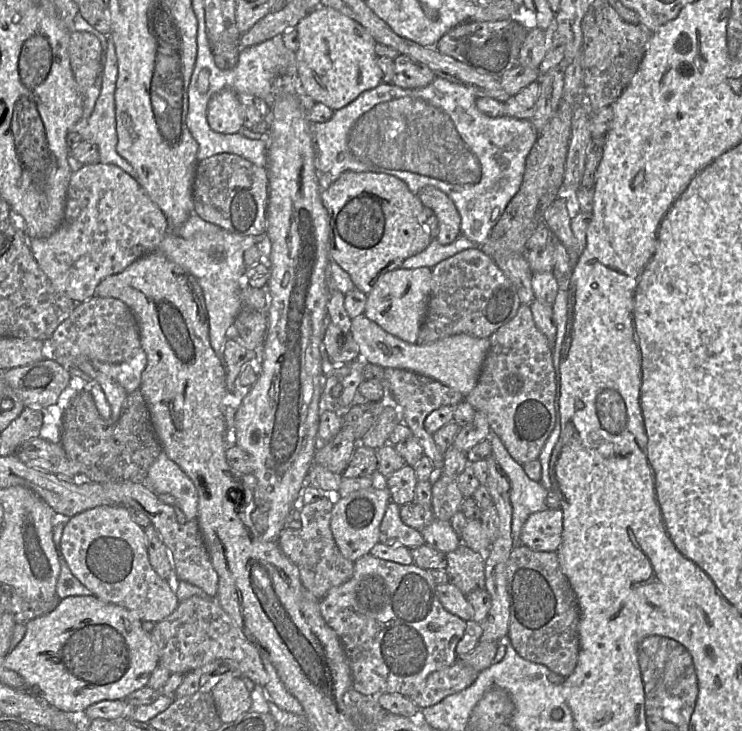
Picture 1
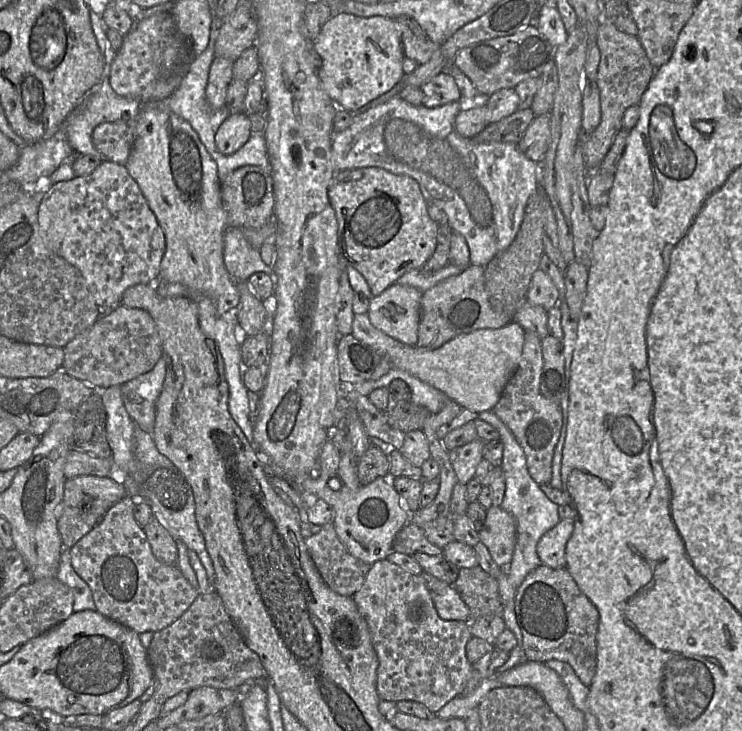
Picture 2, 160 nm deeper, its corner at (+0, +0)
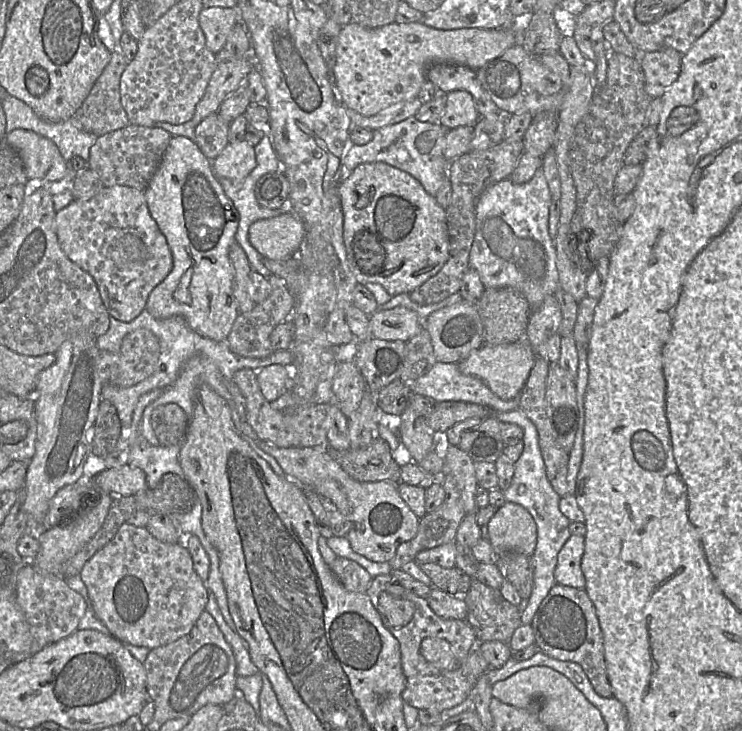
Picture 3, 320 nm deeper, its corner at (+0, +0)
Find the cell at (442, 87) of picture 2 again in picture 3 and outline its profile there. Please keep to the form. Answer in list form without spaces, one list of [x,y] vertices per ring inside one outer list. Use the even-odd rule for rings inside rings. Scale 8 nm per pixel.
[[[463,90],[446,93],[446,106],[440,122],[447,130],[460,126],[474,127],[480,117],[470,93]]]

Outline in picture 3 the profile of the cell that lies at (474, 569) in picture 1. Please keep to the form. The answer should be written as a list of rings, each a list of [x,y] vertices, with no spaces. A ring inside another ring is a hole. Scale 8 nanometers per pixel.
[[[473,580],[463,597],[467,605],[467,621],[474,629],[478,642],[498,640],[508,644],[514,631],[522,625],[518,607],[507,601],[497,589]]]

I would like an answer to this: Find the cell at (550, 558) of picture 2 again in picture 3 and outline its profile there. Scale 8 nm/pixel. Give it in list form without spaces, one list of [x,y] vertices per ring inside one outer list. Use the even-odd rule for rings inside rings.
[[[572,534],[565,542],[557,557],[554,571],[556,583],[585,589],[586,581],[581,570],[584,547],[584,537],[580,535]]]

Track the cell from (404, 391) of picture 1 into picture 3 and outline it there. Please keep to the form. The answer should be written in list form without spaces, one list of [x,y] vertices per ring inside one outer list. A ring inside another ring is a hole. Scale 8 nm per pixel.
[[[445,467],[442,486],[445,490],[443,503],[419,519],[416,535],[402,543],[389,562],[392,570],[400,570],[404,564],[413,562],[421,551],[456,542],[457,529],[466,514],[456,483]]]

